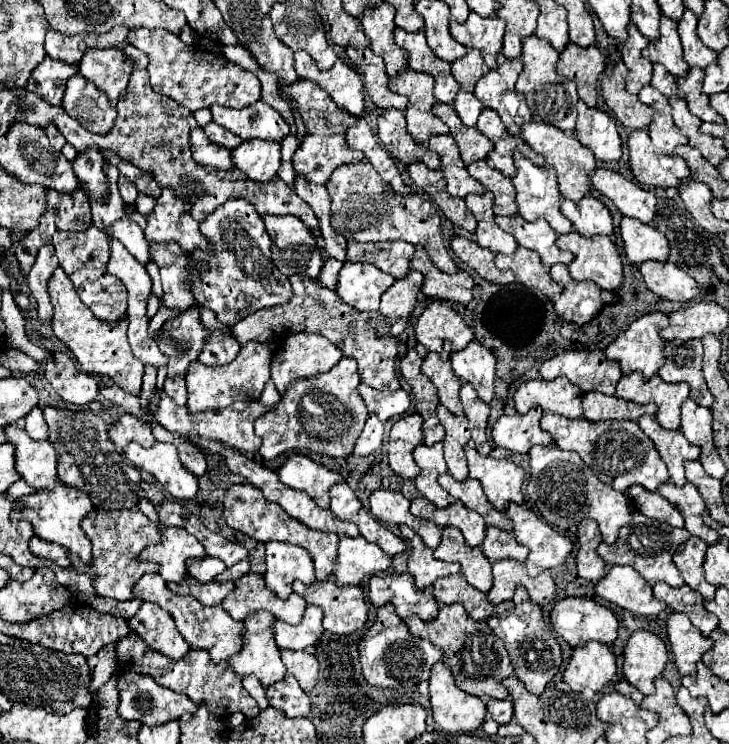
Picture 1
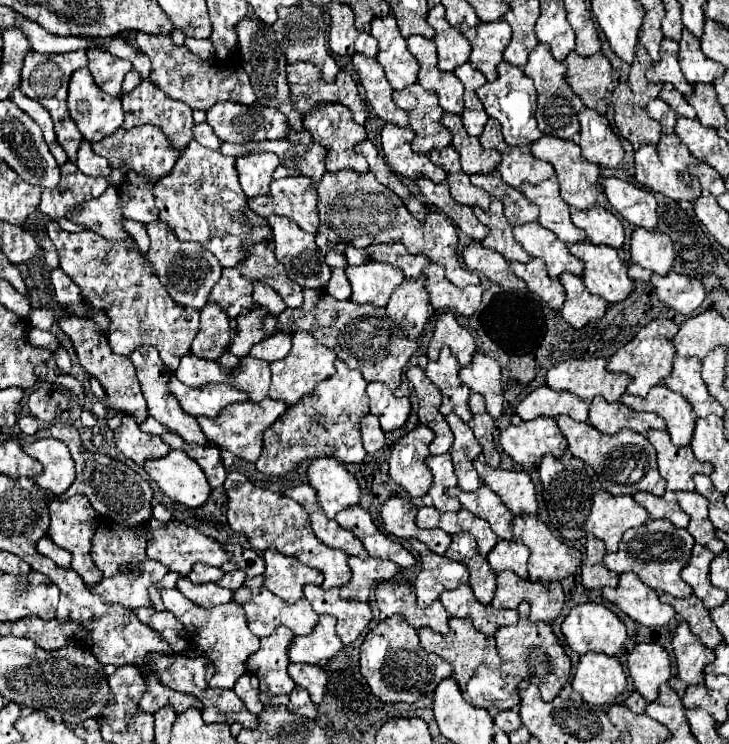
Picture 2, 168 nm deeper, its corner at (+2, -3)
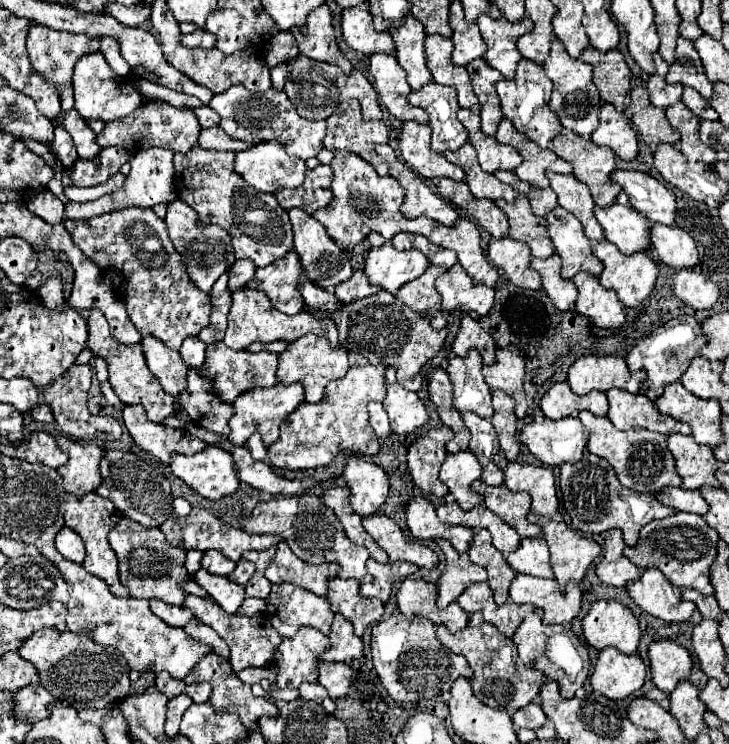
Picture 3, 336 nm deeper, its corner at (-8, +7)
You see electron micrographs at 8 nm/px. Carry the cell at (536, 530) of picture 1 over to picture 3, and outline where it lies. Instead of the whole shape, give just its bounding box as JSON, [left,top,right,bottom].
[527,512,601,584]

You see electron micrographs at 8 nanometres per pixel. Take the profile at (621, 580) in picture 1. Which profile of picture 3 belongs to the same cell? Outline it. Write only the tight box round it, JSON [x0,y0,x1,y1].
[627,568,695,622]

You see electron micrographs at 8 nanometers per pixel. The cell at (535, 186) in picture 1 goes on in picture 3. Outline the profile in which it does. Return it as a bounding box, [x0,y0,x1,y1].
[547,170,603,242]

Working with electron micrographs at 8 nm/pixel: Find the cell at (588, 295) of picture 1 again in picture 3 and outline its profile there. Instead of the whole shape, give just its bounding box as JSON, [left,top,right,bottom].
[573,272,625,328]

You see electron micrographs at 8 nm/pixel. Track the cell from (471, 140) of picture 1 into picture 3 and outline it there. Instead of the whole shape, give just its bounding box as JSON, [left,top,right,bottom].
[457,108,521,172]

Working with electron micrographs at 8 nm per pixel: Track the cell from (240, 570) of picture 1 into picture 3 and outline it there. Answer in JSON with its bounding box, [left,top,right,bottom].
[229,560,255,584]

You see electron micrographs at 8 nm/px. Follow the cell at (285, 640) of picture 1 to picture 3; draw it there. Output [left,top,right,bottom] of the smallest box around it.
[319,614,363,664]

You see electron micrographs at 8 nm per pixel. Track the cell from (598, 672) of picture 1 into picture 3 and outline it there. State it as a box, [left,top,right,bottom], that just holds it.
[591,648,645,700]

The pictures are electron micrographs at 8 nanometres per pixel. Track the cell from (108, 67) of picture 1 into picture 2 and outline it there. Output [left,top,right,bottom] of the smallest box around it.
[87,50,131,96]

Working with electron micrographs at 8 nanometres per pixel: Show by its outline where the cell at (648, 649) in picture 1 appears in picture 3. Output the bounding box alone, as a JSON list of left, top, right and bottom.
[647,640,691,692]

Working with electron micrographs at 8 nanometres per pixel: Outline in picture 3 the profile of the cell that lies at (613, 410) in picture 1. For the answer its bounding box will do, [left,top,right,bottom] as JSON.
[605,388,691,434]

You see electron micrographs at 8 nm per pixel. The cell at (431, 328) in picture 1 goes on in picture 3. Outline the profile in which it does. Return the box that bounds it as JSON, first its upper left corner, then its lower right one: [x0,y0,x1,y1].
[451,314,497,364]

